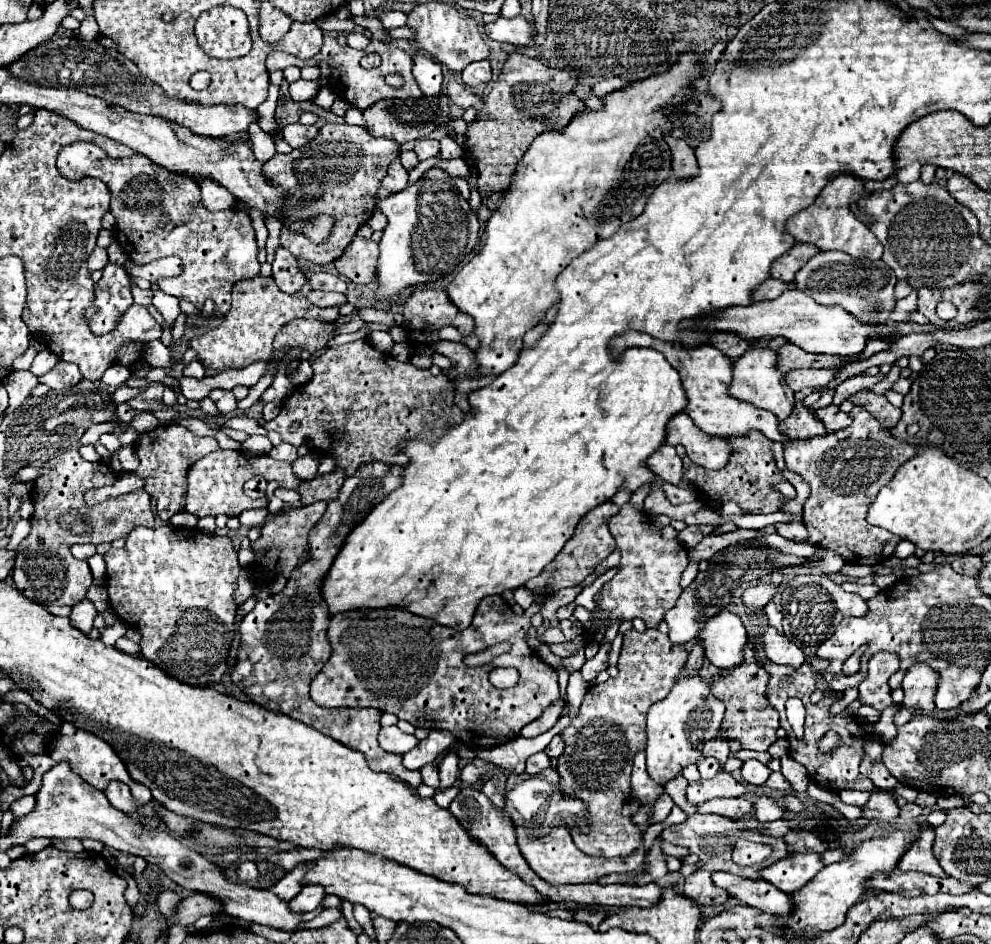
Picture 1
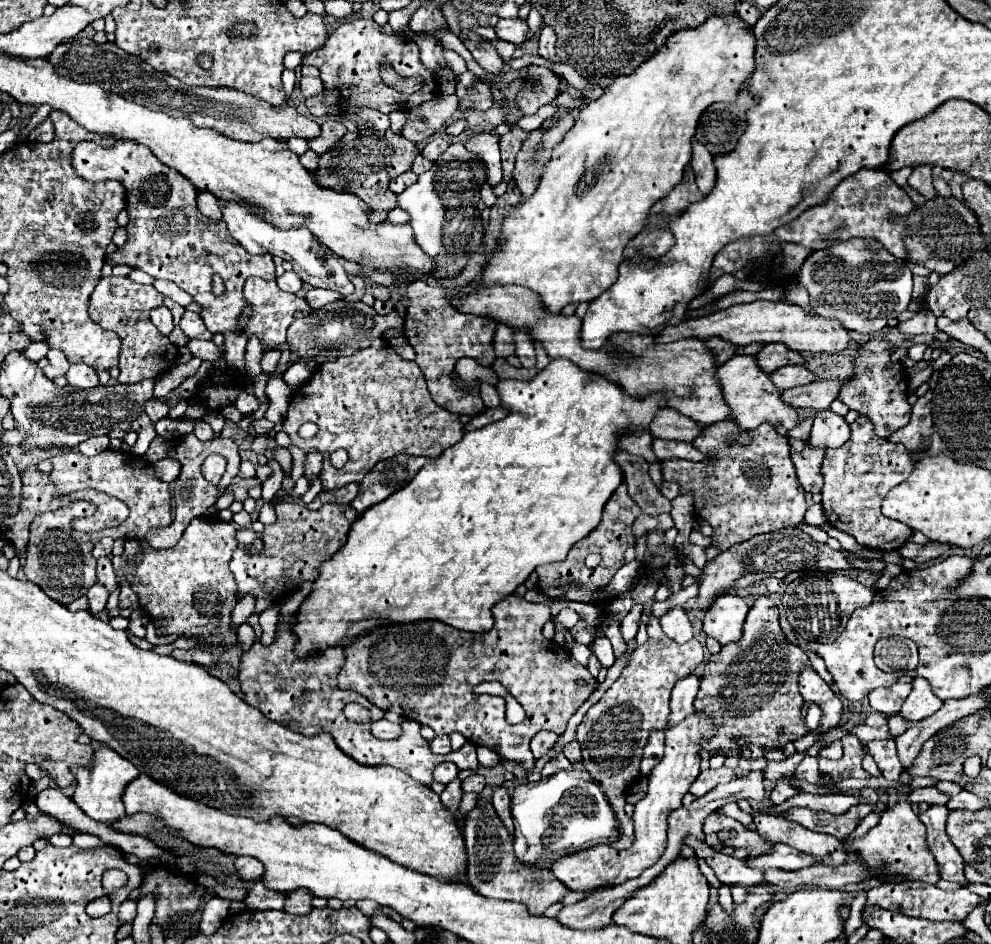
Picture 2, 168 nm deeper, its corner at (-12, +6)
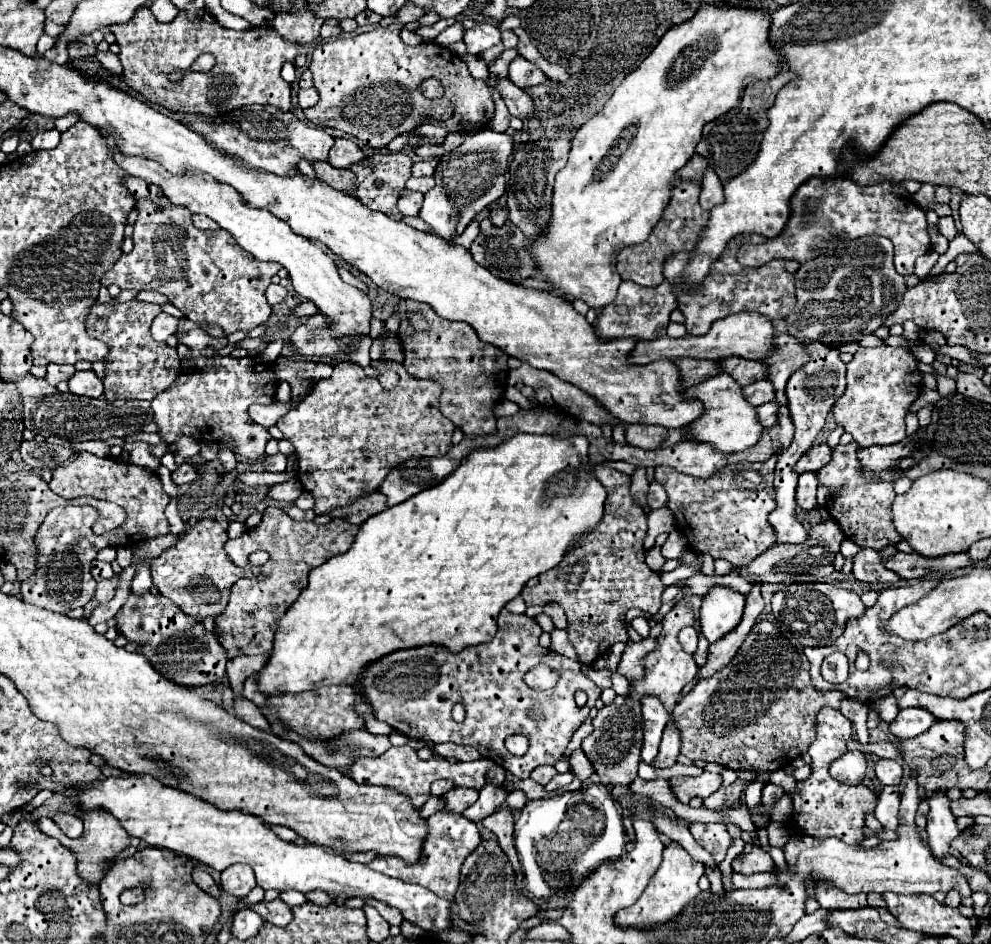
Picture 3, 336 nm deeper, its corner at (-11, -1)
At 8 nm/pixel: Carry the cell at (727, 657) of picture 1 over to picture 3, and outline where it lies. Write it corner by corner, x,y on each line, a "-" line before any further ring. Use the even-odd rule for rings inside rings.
714,588
704,596
700,608
700,630
704,638
714,644
728,632
732,632
744,612
744,596
728,590
728,588

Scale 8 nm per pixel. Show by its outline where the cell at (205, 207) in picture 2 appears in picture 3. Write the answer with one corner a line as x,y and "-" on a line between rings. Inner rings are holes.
194,214
192,220
194,220
194,226
200,228
200,230
218,230
220,228
212,218
206,218
202,214

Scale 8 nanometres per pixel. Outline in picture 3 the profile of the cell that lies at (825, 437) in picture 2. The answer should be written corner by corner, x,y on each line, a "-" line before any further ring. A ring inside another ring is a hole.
814,444
800,460
798,460
798,466
796,470
802,474
806,470
810,472
816,472
818,468
822,468
826,462
830,462
832,458
832,448
828,444

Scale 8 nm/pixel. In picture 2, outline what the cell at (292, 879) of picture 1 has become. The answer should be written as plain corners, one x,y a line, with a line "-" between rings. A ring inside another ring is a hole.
255,881
251,887
251,895
245,897
245,909
249,911
267,911
267,909
281,909
285,903
285,893
269,891
263,887
261,881

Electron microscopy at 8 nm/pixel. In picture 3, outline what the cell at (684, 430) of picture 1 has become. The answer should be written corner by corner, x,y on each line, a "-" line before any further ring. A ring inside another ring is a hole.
630,424
626,428
626,440
628,444
632,446
638,446
638,448
658,448
662,446
662,442
666,440
668,436
668,430
662,428
662,426
646,426
646,424

